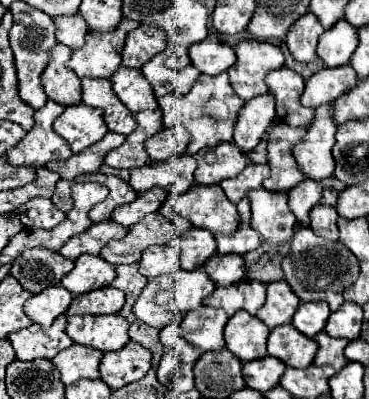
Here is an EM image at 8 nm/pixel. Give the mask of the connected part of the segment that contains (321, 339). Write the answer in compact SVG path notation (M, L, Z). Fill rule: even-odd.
M320 331L314 341L318 343L318 353L314 357L314 365L332 365L336 371L340 371L348 361L344 357L344 347L348 345L346 339L334 339L326 331Z

